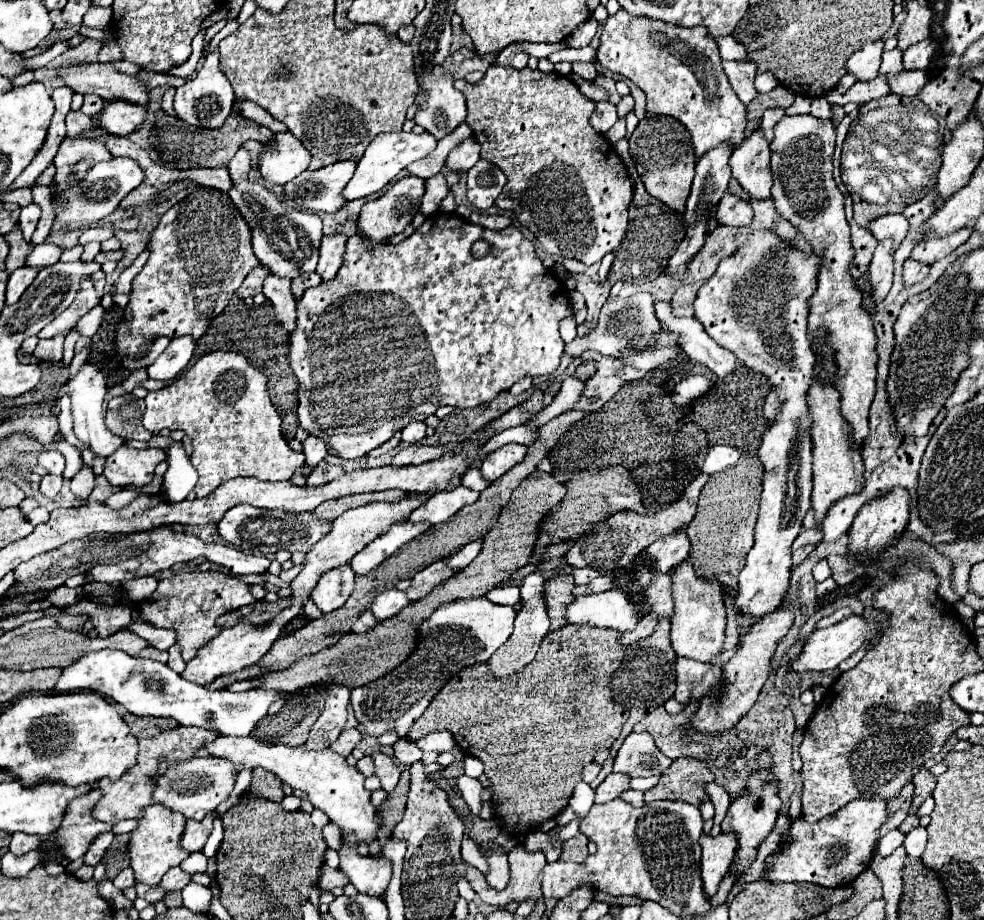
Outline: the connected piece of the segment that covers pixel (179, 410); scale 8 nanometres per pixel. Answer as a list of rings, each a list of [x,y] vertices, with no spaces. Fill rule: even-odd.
[[[210,352],[204,354],[192,368],[184,370],[174,384],[148,392],[144,398],[146,412],[142,424],[146,430],[158,434],[160,430],[184,430],[192,438],[192,466],[198,470],[198,484],[194,486],[196,498],[212,494],[222,482],[236,476],[254,476],[258,480],[290,480],[290,476],[304,464],[304,454],[290,450],[282,436],[282,418],[270,402],[266,376],[250,366],[240,352]]]

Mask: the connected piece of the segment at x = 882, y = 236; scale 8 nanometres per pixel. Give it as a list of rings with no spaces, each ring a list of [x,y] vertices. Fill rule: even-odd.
[[[886,214],[874,222],[870,222],[868,230],[874,234],[874,238],[878,242],[890,238],[892,240],[892,248],[896,250],[900,246],[900,242],[906,238],[910,224],[902,214]]]

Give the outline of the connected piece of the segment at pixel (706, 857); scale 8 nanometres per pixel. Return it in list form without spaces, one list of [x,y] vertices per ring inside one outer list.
[[[720,832],[718,836],[702,834],[702,882],[706,896],[714,896],[720,880],[728,874],[728,868],[738,850],[738,838],[730,832]]]

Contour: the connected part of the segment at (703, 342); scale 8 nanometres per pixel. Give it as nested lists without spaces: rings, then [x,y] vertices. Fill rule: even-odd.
[[[658,302],[654,308],[660,324],[680,334],[680,346],[692,360],[708,366],[720,380],[736,370],[738,358],[734,352],[716,344],[704,330],[700,330],[700,322],[696,318],[674,318],[668,302]]]

